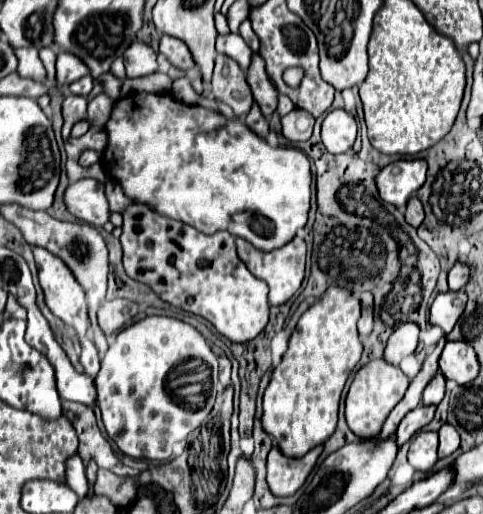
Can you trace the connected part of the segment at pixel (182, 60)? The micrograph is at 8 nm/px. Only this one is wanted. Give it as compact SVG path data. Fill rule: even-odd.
M162 36L160 38L160 54L164 54L172 62L172 66L176 66L184 72L194 68L194 60L192 60L190 50L186 48L186 44L172 38L172 36Z

